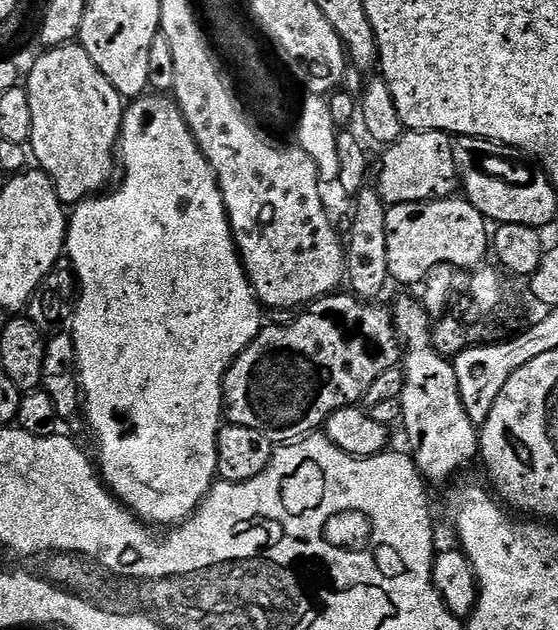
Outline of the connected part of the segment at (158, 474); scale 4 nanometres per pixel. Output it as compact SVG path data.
M143 95L137 99L131 100L125 106L122 114L122 136L120 138L120 165L126 168L126 178L122 181L122 186L115 193L107 192L105 195L95 195L87 200L78 202L73 206L72 212L68 217L68 228L66 230L66 248L65 256L70 257L70 261L74 264L74 273L78 276L78 281L82 284L82 294L77 294L76 304L72 309L72 322L74 321L74 329L72 328L72 336L74 339L74 360L76 362L76 376L80 386L80 397L84 402L86 400L86 421L90 424L90 429L94 433L98 433L98 461L96 457L96 465L100 470L101 480L107 489L134 514L135 517L147 522L153 523L158 527L170 527L175 523L181 523L188 517L194 516L194 510L201 505L202 500L206 498L206 494L210 492L210 486L215 484L216 474L218 471L218 431L224 421L224 410L222 408L222 380L226 377L226 372L242 352L253 343L258 332L264 328L264 320L262 321L263 306L257 297L254 296L254 288L250 285L250 280L246 277L246 270L242 267L242 259L238 255L238 247L234 244L234 235L230 231L230 221L226 218L226 208L224 207L224 199L222 192L218 186L216 175L212 171L212 167L208 163L208 159L200 151L200 147L196 143L194 136L190 134L190 128L186 125L186 120L182 117L182 112L178 109L178 102L173 96L166 97L150 97L151 95Z

